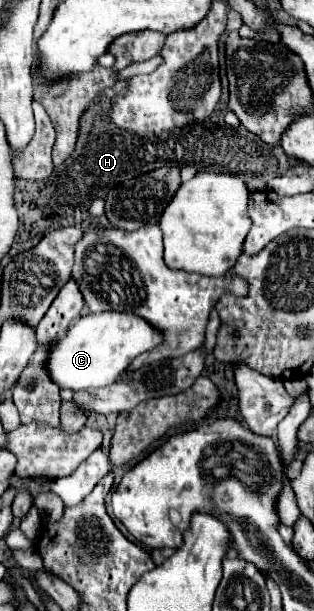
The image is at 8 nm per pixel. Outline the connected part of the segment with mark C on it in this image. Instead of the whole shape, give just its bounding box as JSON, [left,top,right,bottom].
[46,314,162,392]

